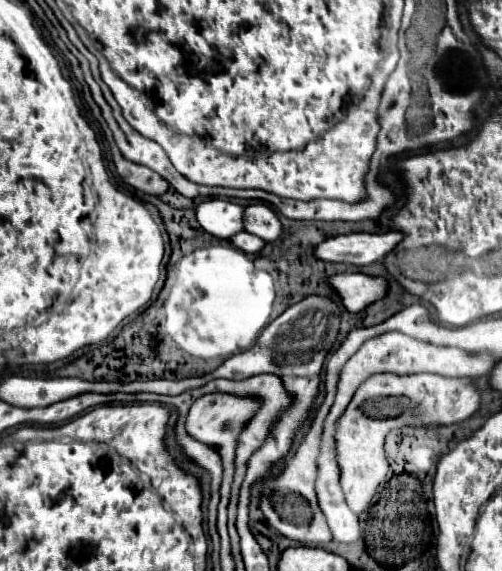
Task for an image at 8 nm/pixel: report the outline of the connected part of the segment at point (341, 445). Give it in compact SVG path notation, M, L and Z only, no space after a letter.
M381 373L371 375L357 391L353 401L349 403L345 415L339 419L337 425L337 461L341 467L341 485L345 491L347 505L357 513L363 515L375 503L379 491L389 479L391 463L385 455L385 437L393 429L401 427L431 427L431 425L451 425L469 419L481 407L481 391L471 379L449 379L443 375L433 373L419 373L419 375L393 375Z

